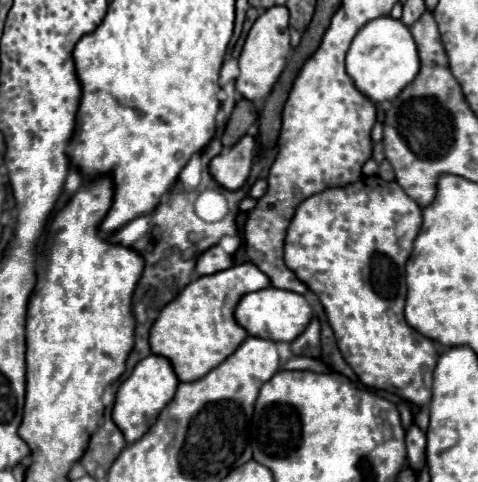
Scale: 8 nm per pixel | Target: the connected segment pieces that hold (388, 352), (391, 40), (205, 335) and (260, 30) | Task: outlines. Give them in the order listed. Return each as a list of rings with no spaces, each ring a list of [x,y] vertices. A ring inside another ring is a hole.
[[[378,175],[374,177],[362,177],[360,181],[352,183],[352,185],[346,185],[346,187],[328,187],[308,199],[304,199],[298,207],[296,207],[296,213],[290,221],[290,227],[288,227],[288,235],[286,235],[286,245],[284,245],[284,263],[288,265],[288,269],[292,269],[298,279],[302,283],[306,283],[310,287],[310,291],[314,291],[322,305],[324,305],[324,311],[326,311],[326,317],[328,317],[328,323],[336,335],[336,341],[338,341],[338,349],[340,353],[344,355],[346,363],[354,369],[354,373],[358,375],[358,379],[368,385],[368,387],[376,387],[376,389],[384,389],[384,391],[390,391],[390,393],[396,393],[408,401],[412,401],[414,405],[422,407],[422,405],[428,405],[430,403],[430,397],[432,397],[432,373],[434,373],[434,367],[436,367],[436,361],[438,361],[438,351],[434,347],[434,341],[424,337],[422,333],[418,333],[416,329],[412,329],[406,319],[404,319],[404,299],[406,299],[406,281],[404,281],[404,265],[412,253],[412,243],[420,231],[420,225],[422,225],[422,209],[420,205],[410,199],[404,189],[396,183],[396,181],[384,181],[380,179]]]
[[[390,15],[366,23],[350,45],[346,55],[346,71],[354,79],[354,85],[372,103],[392,101],[406,85],[414,81],[416,73],[420,71],[420,57],[410,27]]]
[[[240,263],[214,275],[204,275],[186,285],[176,301],[170,301],[150,329],[150,347],[154,355],[170,359],[180,381],[194,381],[204,377],[210,369],[220,365],[236,347],[248,337],[234,319],[234,309],[242,295],[270,287],[268,277],[252,263]]]
[[[274,5],[272,9],[262,11],[262,15],[252,25],[242,55],[240,55],[240,75],[236,79],[236,89],[242,97],[250,101],[262,101],[270,91],[276,79],[280,77],[286,57],[290,53],[290,35],[288,35],[288,9],[284,5]]]

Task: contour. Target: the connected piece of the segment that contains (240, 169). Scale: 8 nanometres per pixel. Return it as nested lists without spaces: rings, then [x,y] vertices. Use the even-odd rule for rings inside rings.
[[[244,135],[236,145],[222,151],[210,161],[212,177],[226,189],[240,189],[248,179],[252,159],[254,159],[254,137]]]

